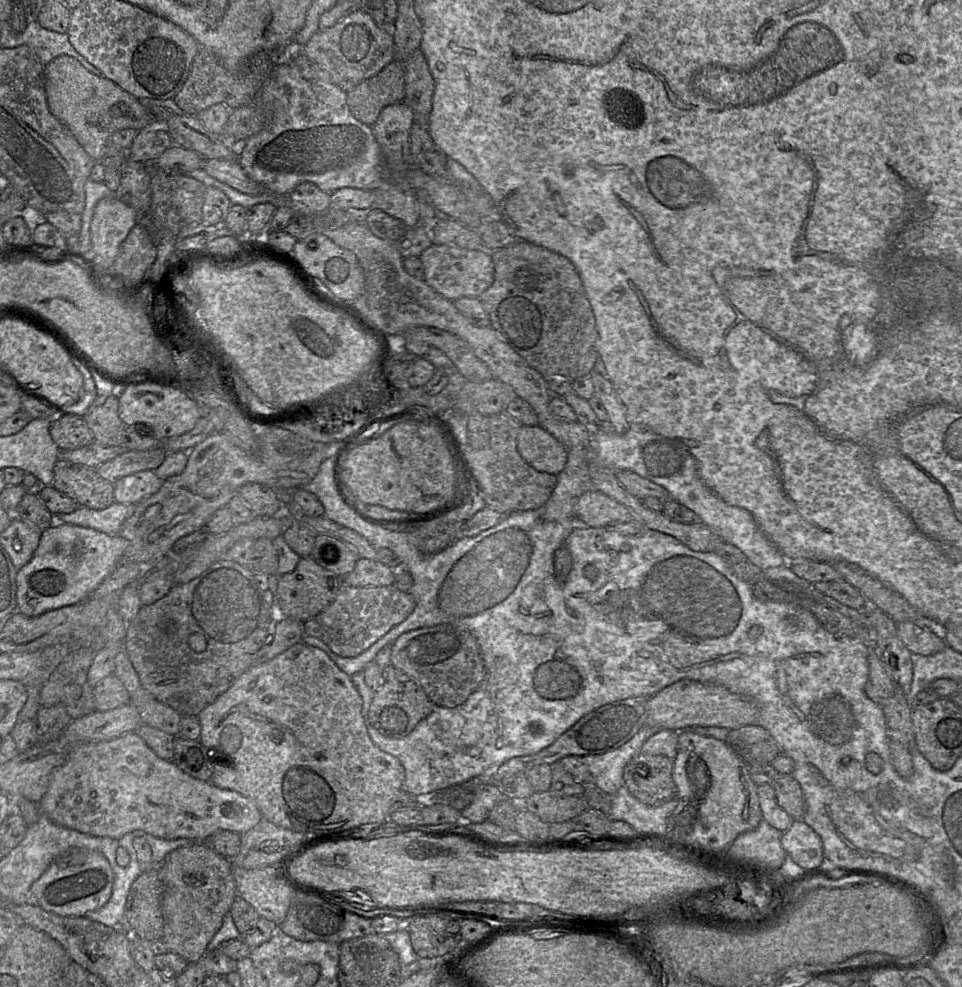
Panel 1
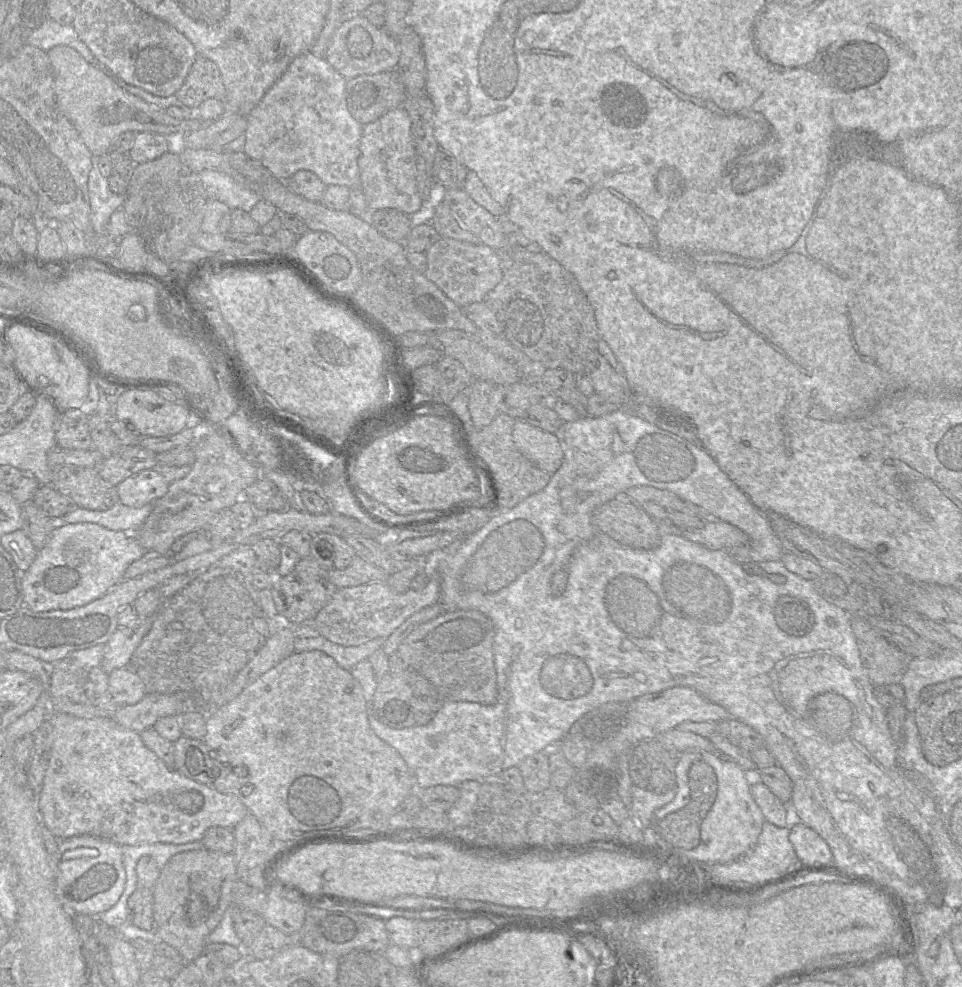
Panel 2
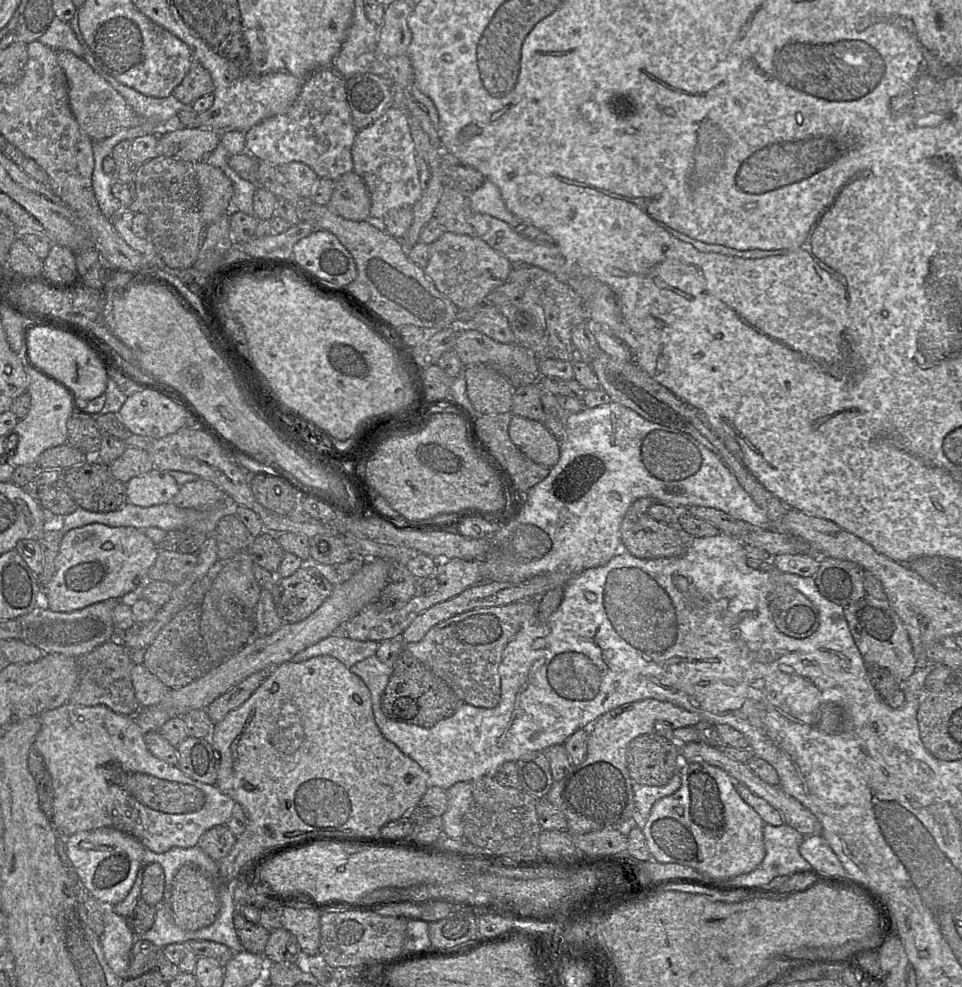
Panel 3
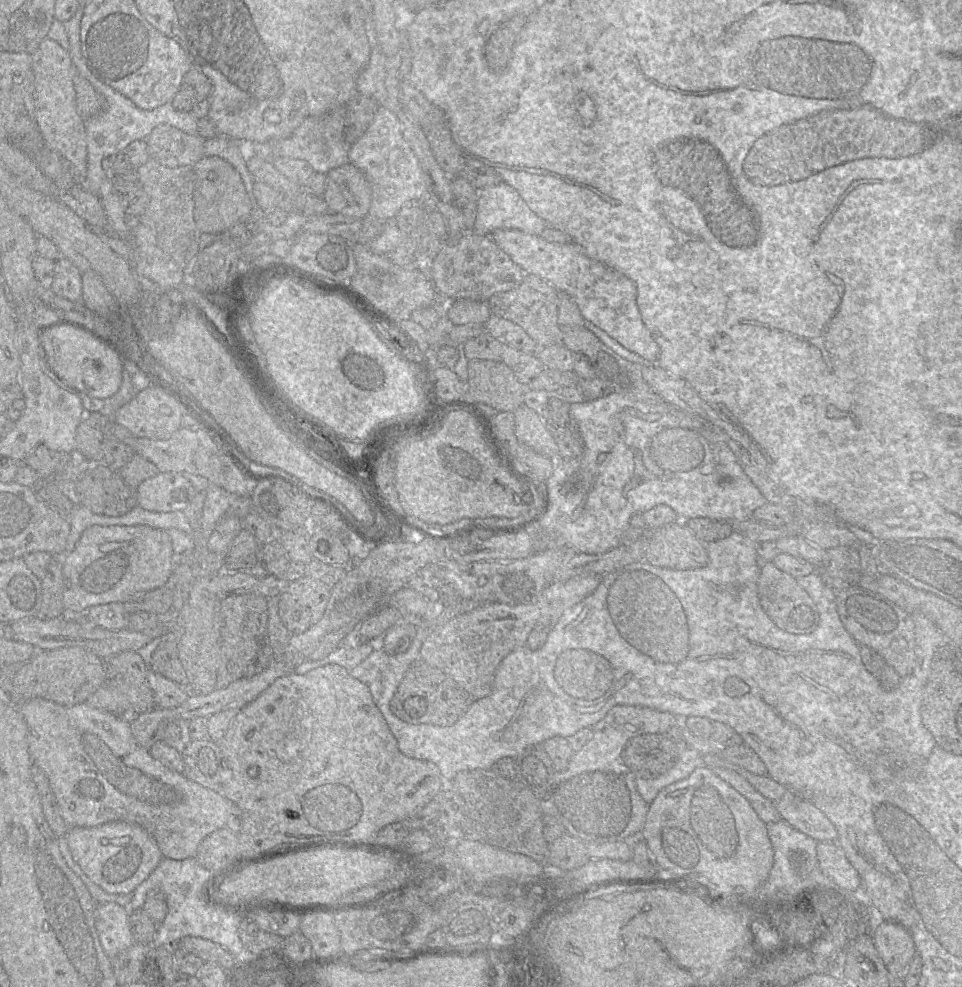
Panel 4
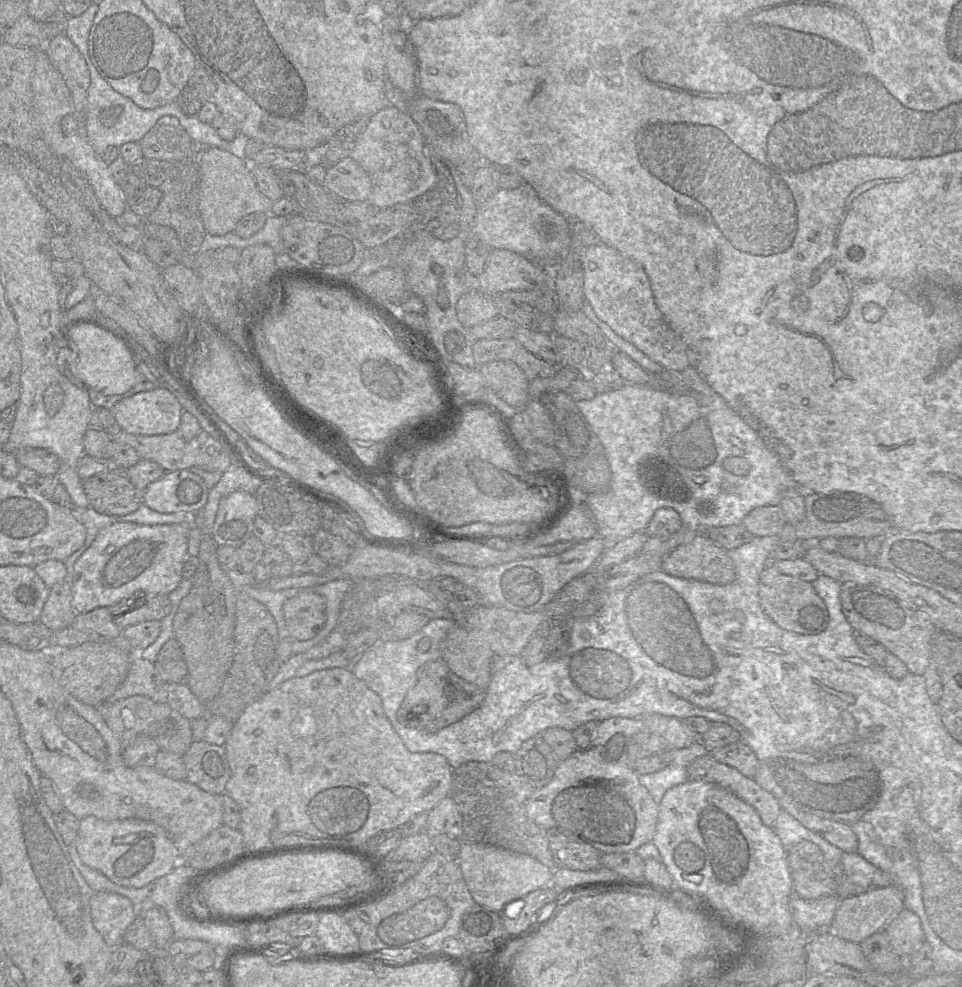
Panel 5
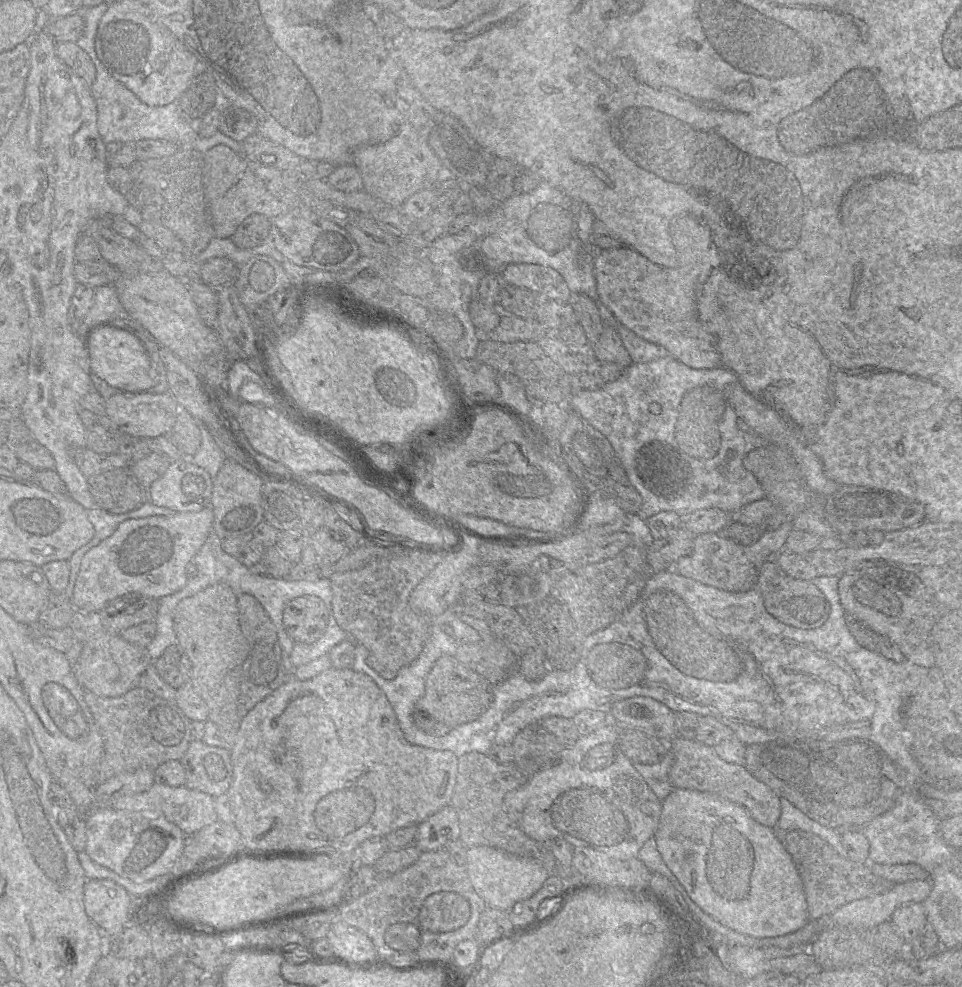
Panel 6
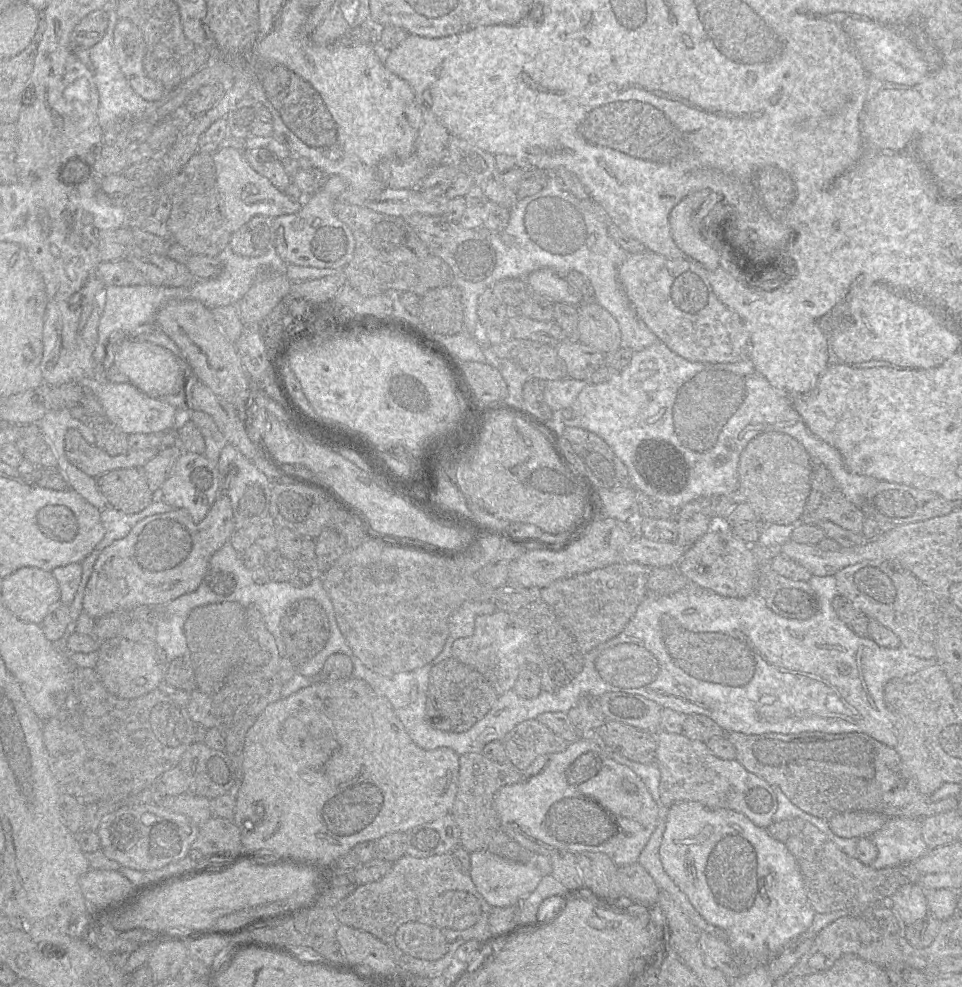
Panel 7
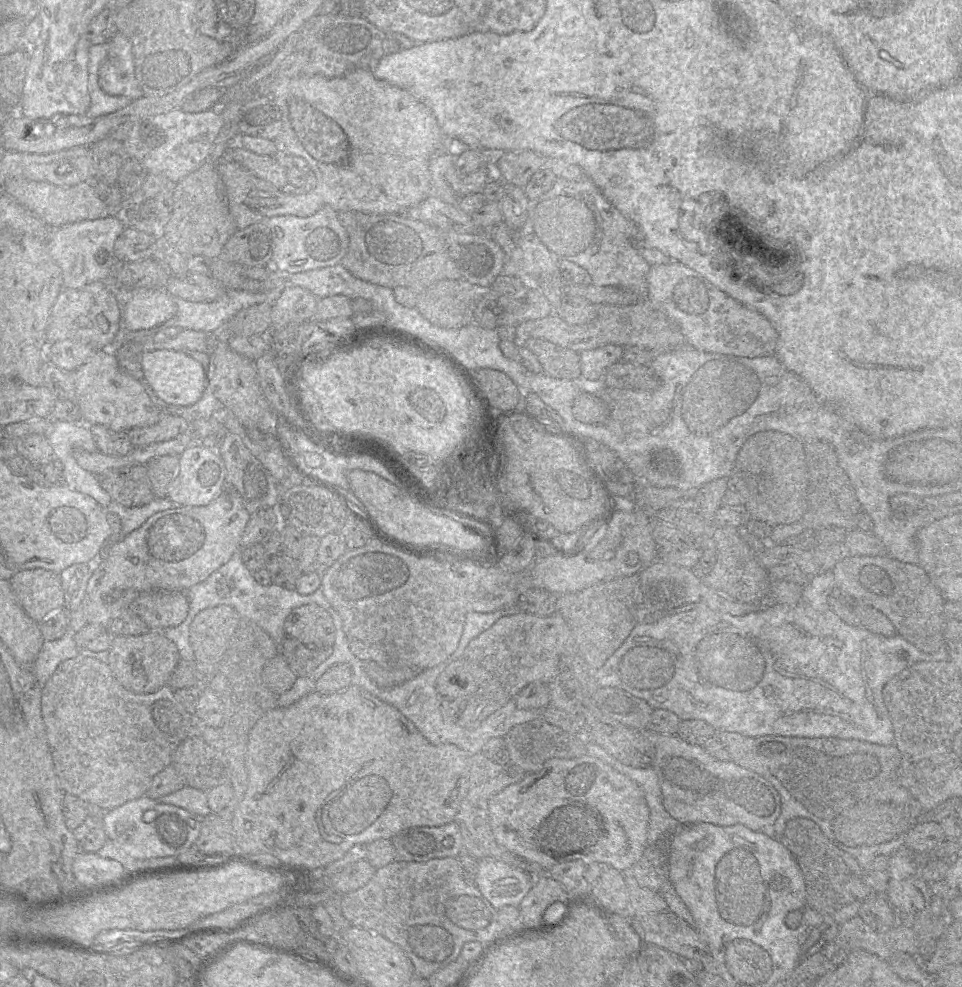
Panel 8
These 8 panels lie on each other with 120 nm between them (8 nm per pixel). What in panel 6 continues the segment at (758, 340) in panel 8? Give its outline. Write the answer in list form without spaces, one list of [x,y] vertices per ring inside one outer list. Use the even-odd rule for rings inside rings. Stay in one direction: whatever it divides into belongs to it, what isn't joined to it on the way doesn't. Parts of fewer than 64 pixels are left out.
[[[628,246],[602,249],[594,263],[594,275],[598,300],[606,306],[614,317],[640,338],[664,347],[669,355],[694,369],[717,368],[721,365],[717,338],[700,321],[698,299],[700,287],[705,282],[688,265],[664,268],[648,260]]]

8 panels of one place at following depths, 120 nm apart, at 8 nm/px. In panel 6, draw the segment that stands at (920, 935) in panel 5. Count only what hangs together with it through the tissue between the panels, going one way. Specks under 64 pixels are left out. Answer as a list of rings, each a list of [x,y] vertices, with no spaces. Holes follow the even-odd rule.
[[[906,903],[895,909],[890,922],[906,944],[910,943],[927,924],[927,913],[921,903]]]

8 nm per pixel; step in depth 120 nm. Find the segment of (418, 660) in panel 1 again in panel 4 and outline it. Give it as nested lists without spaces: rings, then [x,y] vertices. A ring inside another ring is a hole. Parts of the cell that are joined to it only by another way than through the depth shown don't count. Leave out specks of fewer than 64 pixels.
[[[577,576],[563,582],[553,582],[530,604],[479,604],[434,630],[423,642],[420,658],[452,677],[475,700],[483,698],[492,691],[495,673],[501,661],[512,651],[526,646],[534,626],[555,625],[564,613],[596,590],[602,576]]]

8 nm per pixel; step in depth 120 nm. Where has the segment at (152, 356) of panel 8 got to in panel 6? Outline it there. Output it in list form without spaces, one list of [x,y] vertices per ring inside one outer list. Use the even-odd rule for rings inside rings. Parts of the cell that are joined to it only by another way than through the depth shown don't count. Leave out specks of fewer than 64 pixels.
[[[101,327],[89,338],[90,373],[122,392],[144,392],[154,387],[149,375],[150,357],[143,343],[132,333],[117,327]]]

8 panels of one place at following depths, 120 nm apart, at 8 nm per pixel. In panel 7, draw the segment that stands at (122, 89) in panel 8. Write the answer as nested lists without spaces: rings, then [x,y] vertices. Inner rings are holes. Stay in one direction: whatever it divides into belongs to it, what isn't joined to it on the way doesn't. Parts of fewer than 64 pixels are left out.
[[[120,18],[113,30],[113,50],[117,63],[136,94],[149,102],[162,100],[169,92],[149,78],[143,68],[146,43],[141,30],[130,20]]]

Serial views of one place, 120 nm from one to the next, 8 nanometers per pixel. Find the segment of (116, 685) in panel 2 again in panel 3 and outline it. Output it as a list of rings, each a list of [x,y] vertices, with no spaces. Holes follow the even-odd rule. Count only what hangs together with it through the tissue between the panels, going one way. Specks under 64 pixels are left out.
[[[142,664],[133,665],[131,680],[135,697],[141,707],[157,705],[168,691],[168,688]]]

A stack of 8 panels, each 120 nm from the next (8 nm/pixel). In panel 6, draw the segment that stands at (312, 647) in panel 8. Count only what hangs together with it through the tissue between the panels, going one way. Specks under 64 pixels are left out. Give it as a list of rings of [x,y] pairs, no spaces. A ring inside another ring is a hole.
[[[315,595],[292,599],[284,608],[283,626],[294,643],[311,644],[317,641],[328,626],[325,603]]]

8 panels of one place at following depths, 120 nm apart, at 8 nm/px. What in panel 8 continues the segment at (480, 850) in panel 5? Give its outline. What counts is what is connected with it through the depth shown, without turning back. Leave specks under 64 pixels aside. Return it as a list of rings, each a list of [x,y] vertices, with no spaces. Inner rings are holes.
[[[483,858],[478,861],[474,882],[488,902],[499,910],[504,906],[518,907],[535,879],[522,868]]]

